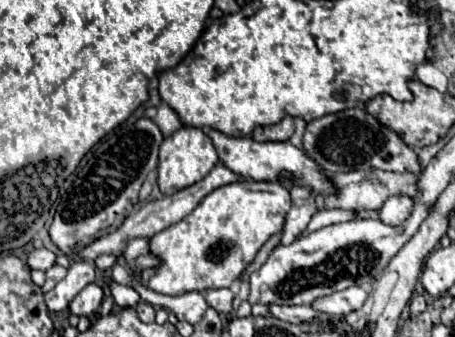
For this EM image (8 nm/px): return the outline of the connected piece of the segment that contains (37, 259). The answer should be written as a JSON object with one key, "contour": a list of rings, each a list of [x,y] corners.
{"contour":[[[46,248],[32,250],[32,252],[28,254],[26,264],[28,264],[30,268],[36,268],[36,270],[48,270],[48,268],[52,268],[52,266],[56,264],[56,256],[54,256],[50,250],[46,250]]]}

